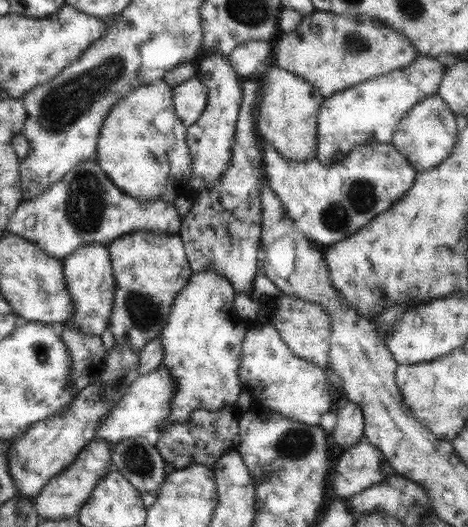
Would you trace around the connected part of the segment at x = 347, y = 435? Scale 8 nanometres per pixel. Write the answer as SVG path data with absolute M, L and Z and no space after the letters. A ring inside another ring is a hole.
M342 401L342 403L336 404L334 410L337 422L332 436L337 444L346 449L365 438L364 416L358 404Z

